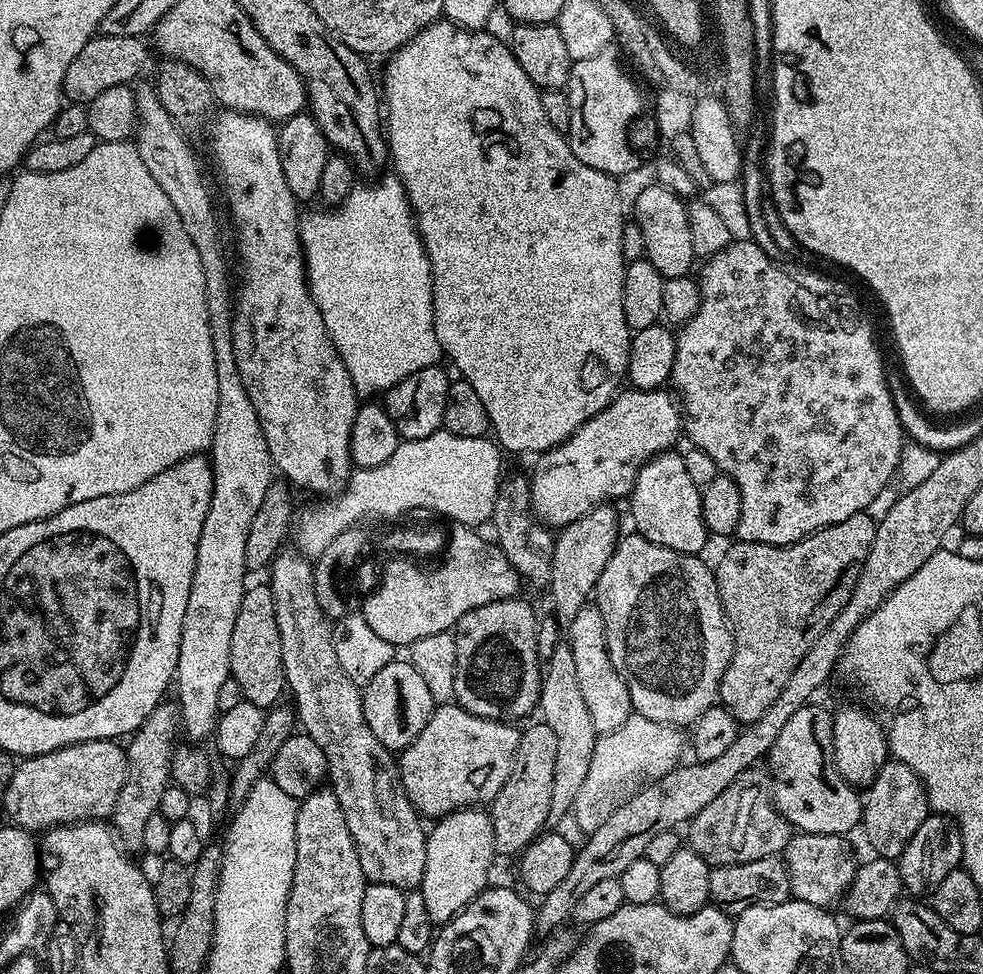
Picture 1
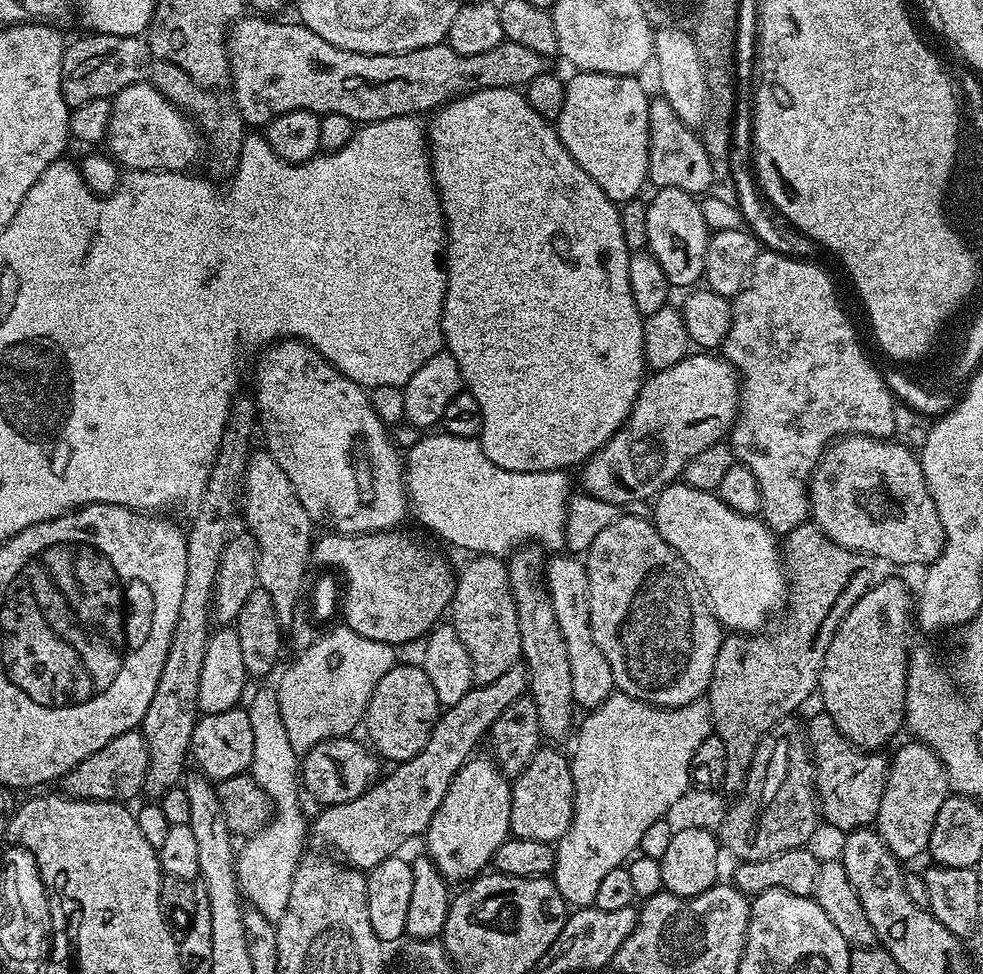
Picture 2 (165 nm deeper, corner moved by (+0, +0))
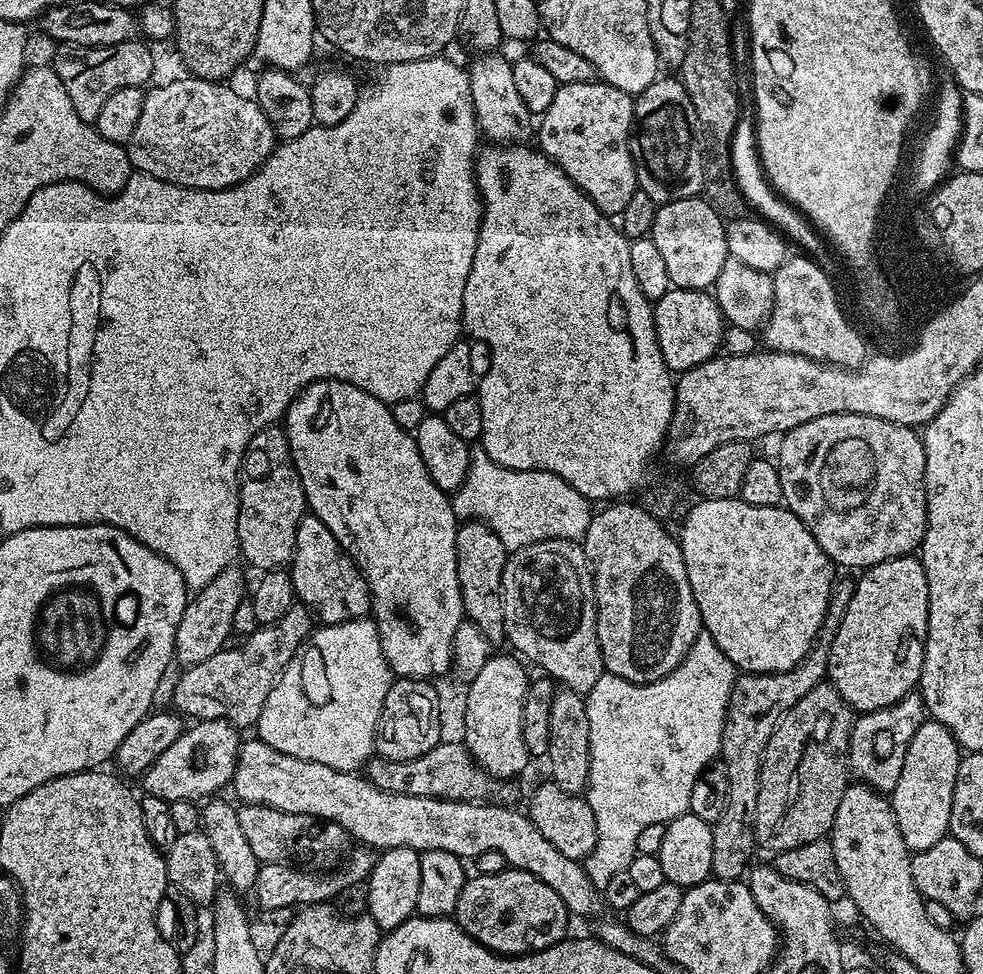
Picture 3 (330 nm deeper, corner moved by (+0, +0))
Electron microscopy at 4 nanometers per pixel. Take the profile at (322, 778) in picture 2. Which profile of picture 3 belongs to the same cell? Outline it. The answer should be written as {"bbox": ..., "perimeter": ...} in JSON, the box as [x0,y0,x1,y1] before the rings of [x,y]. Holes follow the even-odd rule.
{"bbox":[366,742,489,801],"perimeter":[[[441,742],[413,760],[376,758],[367,765],[366,776],[372,784],[394,794],[440,797],[444,800],[479,801],[488,792],[489,776],[473,760],[463,743]]]}

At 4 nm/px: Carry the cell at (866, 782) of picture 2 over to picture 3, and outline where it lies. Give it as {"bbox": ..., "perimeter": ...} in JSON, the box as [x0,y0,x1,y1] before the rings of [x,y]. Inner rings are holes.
{"bbox":[846,694,925,794],"perimeter":[[[919,694],[903,696],[896,704],[883,708],[880,712],[863,713],[853,723],[852,734],[848,738],[846,763],[851,775],[859,783],[867,784],[881,794],[892,793],[894,786],[898,786],[898,777],[901,776],[902,766],[906,762],[910,738],[914,738],[918,726],[925,719],[924,698]]]}

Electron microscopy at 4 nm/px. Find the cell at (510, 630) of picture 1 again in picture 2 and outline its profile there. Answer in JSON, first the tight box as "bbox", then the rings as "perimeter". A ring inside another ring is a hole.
{"bbox":[450,554,520,685],"perimeter":[[[476,554],[464,569],[459,569],[456,589],[450,605],[450,623],[458,630],[466,654],[470,654],[472,678],[477,685],[501,678],[520,659],[518,614],[512,587],[508,584],[508,566],[501,557]]]}

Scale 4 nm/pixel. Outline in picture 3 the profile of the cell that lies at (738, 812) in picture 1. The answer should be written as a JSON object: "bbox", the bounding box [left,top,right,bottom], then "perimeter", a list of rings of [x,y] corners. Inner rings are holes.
{"bbox":[756,682,854,853],"perimeter":[[[821,682],[793,706],[776,724],[774,734],[764,747],[760,763],[760,789],[756,807],[756,834],[778,853],[800,843],[825,839],[831,833],[834,814],[838,814],[838,802],[842,802],[844,791],[850,783],[850,769],[845,757],[848,755],[848,738],[854,723],[853,709],[845,704],[831,683]]]}

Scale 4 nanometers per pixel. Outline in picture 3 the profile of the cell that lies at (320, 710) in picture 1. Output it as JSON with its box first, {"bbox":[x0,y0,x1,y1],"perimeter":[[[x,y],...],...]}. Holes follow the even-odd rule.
{"bbox":[238,426,306,570],"perimeter":[[[269,426],[263,428],[250,442],[244,451],[244,460],[240,463],[240,509],[238,510],[239,555],[245,556],[259,570],[280,570],[291,565],[298,522],[306,514],[304,488],[300,484],[300,475],[292,467],[292,455],[288,449],[288,437],[283,427]]]}

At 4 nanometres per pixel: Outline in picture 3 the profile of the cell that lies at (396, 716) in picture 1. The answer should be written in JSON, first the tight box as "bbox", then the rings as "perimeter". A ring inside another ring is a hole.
{"bbox":[375,678,441,760],"perimeter":[[[411,678],[393,679],[390,690],[386,694],[386,702],[382,702],[382,714],[376,727],[375,751],[386,760],[413,760],[441,743],[440,736],[440,700],[431,688],[427,679]]]}

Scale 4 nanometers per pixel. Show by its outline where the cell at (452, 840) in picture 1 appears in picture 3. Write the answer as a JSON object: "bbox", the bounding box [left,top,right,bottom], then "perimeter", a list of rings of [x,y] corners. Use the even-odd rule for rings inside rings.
{"bbox":[462,656,530,780],"perimeter":[[[508,656],[489,657],[482,670],[469,681],[464,708],[462,743],[489,777],[497,776],[500,780],[518,775],[530,761],[522,734],[522,710],[530,692],[530,679],[522,668],[523,663],[516,660]]]}

